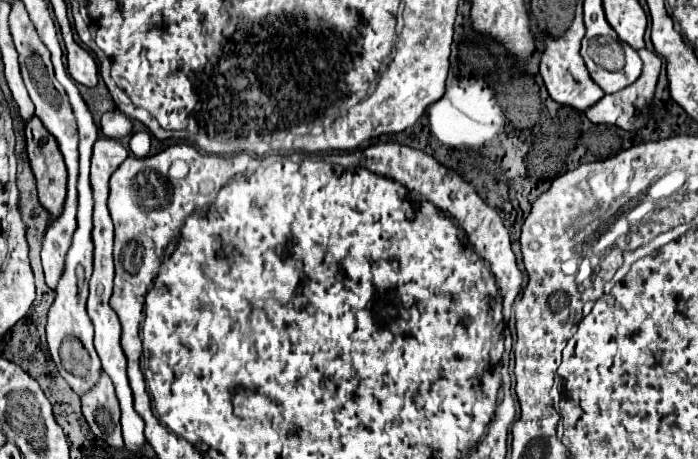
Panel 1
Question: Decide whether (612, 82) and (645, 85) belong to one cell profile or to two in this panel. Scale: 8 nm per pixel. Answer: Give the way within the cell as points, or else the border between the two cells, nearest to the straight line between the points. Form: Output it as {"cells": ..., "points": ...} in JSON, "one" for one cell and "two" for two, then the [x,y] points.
{"cells":"two","points":[[605,94],[613,94],[619,92],[620,90],[627,88],[630,84],[633,84],[636,80]]}

